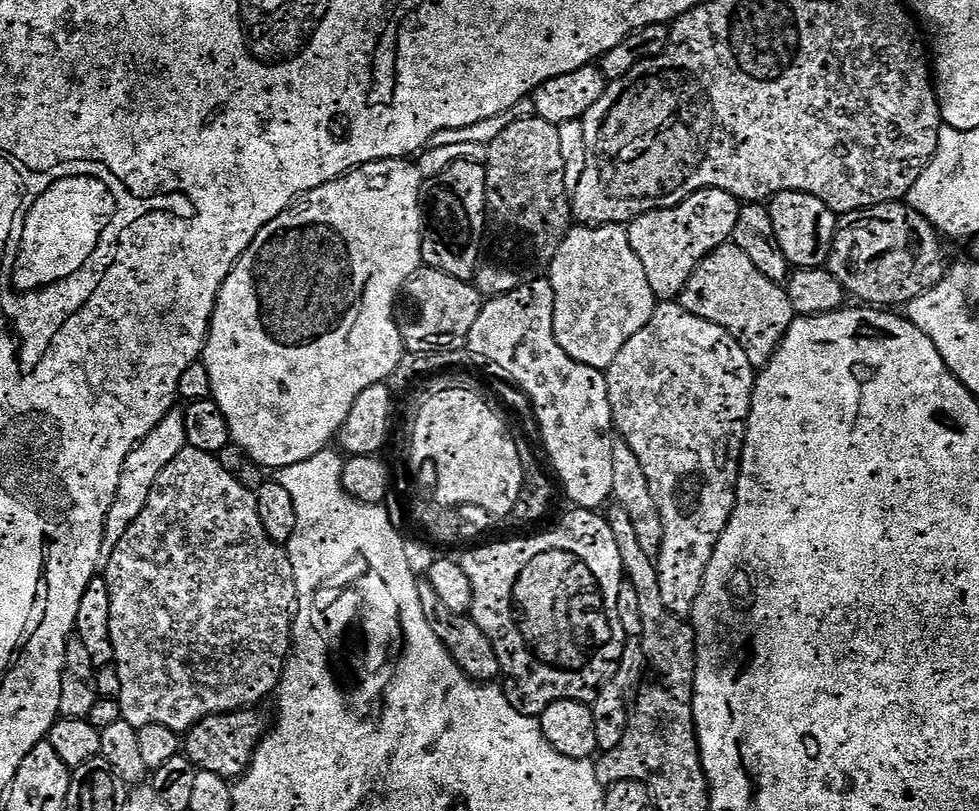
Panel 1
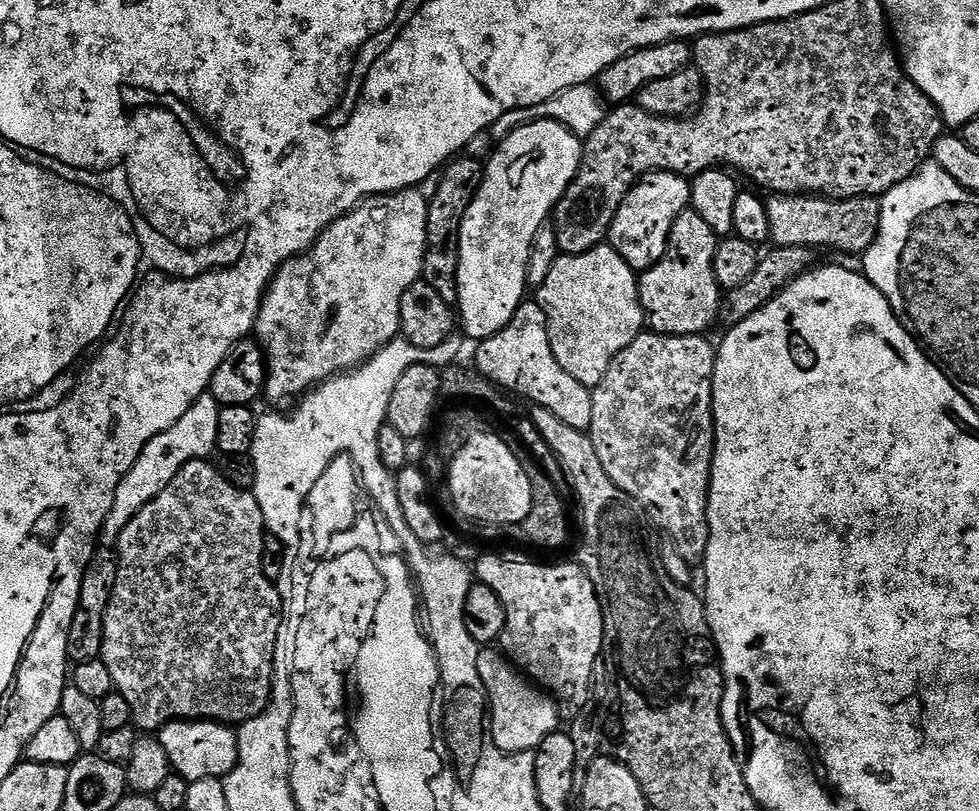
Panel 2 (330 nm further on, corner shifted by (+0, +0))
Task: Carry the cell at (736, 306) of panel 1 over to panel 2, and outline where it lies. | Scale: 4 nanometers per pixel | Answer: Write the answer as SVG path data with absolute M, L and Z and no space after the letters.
M685 210L678 214L676 225L668 239L666 254L654 266L639 273L640 304L644 308L644 323L653 332L661 336L699 336L707 333L707 328L722 316L722 289L714 274L714 258L718 237L716 231L706 226L697 212Z

